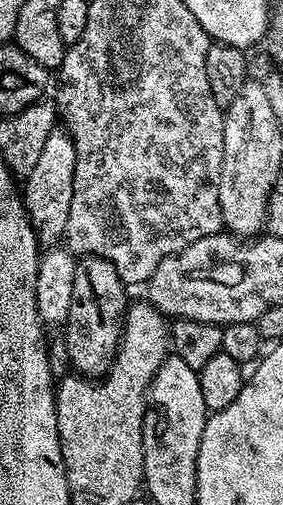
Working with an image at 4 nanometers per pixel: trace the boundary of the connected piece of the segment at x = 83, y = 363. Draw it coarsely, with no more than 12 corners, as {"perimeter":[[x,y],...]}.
{"perimeter":[[76,261],[63,325],[71,366],[105,374],[129,305],[116,266]]}

